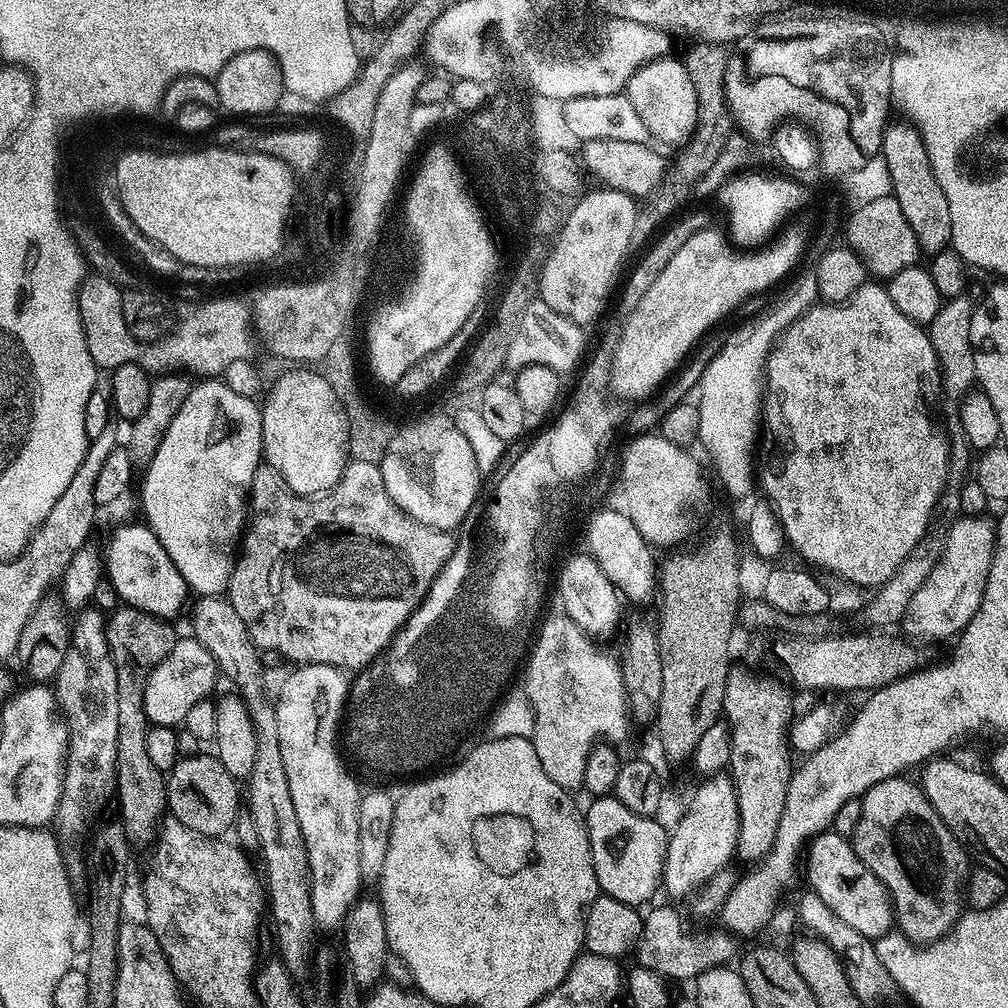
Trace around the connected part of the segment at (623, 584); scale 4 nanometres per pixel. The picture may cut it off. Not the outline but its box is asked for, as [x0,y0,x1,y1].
[587,507,658,604]

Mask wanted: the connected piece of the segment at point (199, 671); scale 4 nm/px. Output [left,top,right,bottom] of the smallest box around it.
[146,638,218,726]

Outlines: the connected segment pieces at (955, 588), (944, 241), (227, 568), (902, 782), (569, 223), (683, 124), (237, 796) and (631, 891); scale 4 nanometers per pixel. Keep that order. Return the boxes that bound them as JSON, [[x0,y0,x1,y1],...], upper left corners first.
[[902,514,996,640],[881,122,952,257],[140,378,264,597],[850,774,970,942],[538,186,638,326],[626,59,698,146],[166,754,242,837],[586,795,669,906]]

